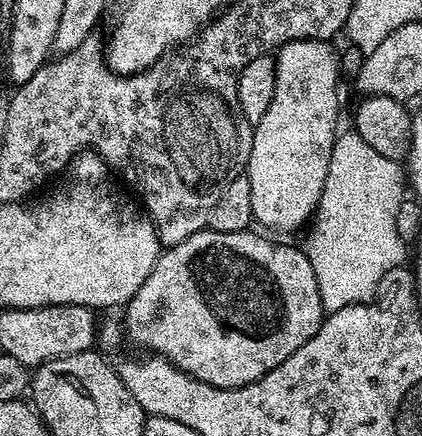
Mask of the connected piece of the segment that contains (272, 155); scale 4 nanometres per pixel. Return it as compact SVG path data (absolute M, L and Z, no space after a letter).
M296 40L276 49L271 106L267 106L267 114L263 114L263 118L259 118L259 122L253 125L251 158L243 173L251 182L254 221L270 228L265 229L270 233L293 232L301 227L304 229L312 221L321 200L323 182L327 182L327 162L331 162L331 150L339 135L337 56L333 53L333 46L332 43L319 40Z

